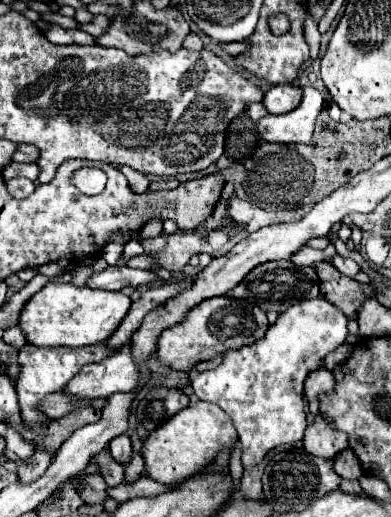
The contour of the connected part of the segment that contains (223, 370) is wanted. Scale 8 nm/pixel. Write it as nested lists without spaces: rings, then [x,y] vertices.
[[[324,298],[304,300],[278,316],[262,340],[236,352],[224,352],[222,364],[194,376],[194,394],[218,404],[234,422],[242,442],[244,468],[256,466],[276,446],[302,440],[308,426],[304,414],[304,380],[320,368],[320,360],[342,346],[348,318]]]

